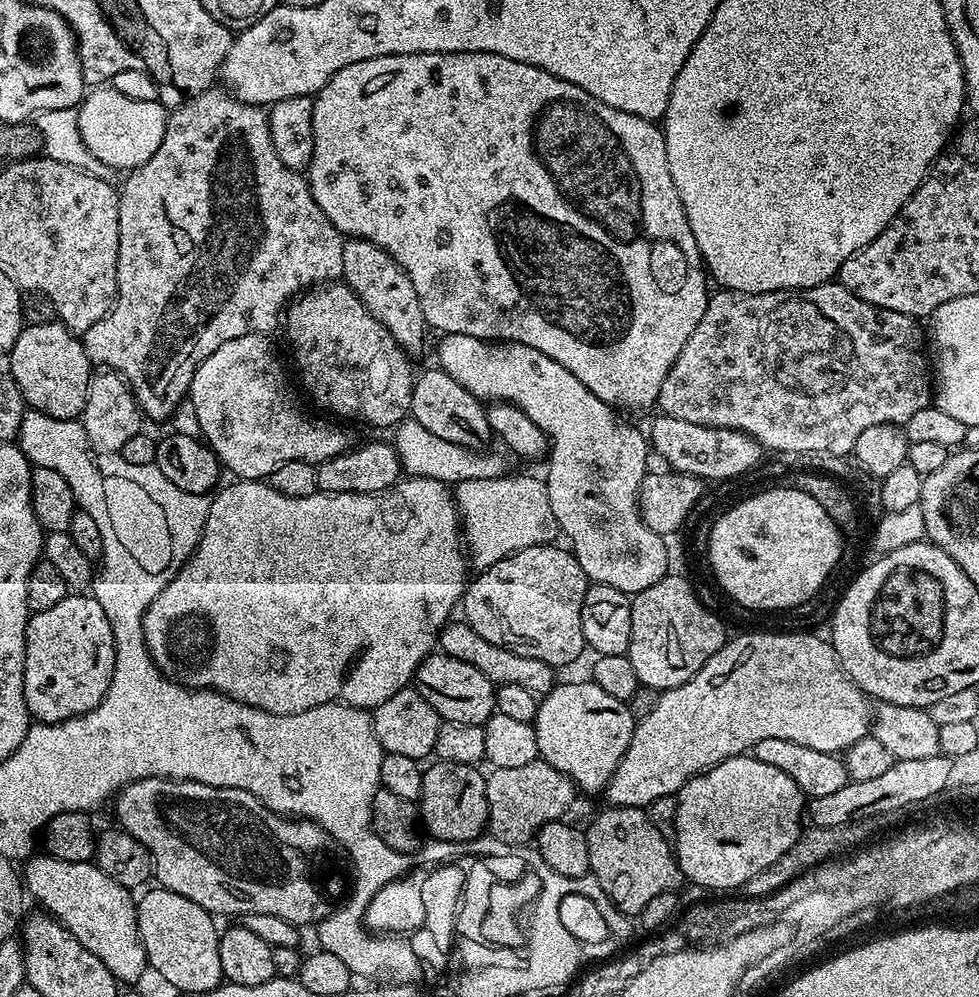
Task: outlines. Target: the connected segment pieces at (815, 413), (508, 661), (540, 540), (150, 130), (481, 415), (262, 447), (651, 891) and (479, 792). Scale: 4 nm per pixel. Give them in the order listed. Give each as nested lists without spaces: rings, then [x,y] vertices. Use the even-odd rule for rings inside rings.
[[[829,282],[819,284],[816,288],[807,290],[789,290],[787,292],[729,292],[727,290],[716,290],[708,297],[708,305],[706,306],[706,314],[702,318],[702,322],[698,322],[698,326],[694,330],[694,334],[690,334],[690,338],[686,342],[686,346],[682,346],[682,354],[678,354],[678,358],[674,362],[674,366],[670,366],[670,370],[666,374],[666,378],[662,382],[662,390],[658,401],[658,408],[665,416],[673,416],[674,418],[682,418],[682,422],[694,422],[698,426],[710,426],[711,428],[729,428],[735,432],[745,432],[747,436],[753,436],[761,446],[761,449],[768,450],[773,448],[776,452],[833,452],[836,456],[844,456],[855,453],[856,443],[862,433],[870,426],[878,426],[879,424],[899,424],[907,425],[910,418],[914,418],[914,414],[918,414],[918,410],[929,407],[930,401],[934,396],[934,388],[930,383],[930,360],[926,355],[926,336],[920,333],[920,328],[913,317],[906,314],[898,314],[894,310],[879,309],[870,306],[866,302],[862,302],[862,298],[858,298],[854,294],[850,294],[850,290],[846,290],[839,282]]]
[[[449,622],[440,631],[439,651],[445,652],[450,658],[458,658],[458,662],[470,662],[470,666],[482,670],[482,674],[486,674],[486,678],[490,678],[492,685],[522,686],[525,690],[533,692],[537,698],[542,698],[557,683],[557,669],[551,668],[546,662],[538,662],[538,658],[526,658],[522,654],[514,654],[502,646],[494,646],[494,642],[486,642],[486,638],[482,638],[482,634],[478,634],[478,630],[471,628],[468,623],[456,623]]]
[[[501,474],[494,478],[474,478],[455,485],[454,499],[456,510],[460,514],[462,540],[466,545],[467,555],[477,569],[489,568],[494,562],[506,558],[523,548],[553,543],[558,536],[554,510],[550,510],[548,485],[536,476],[507,476]]]
[[[96,86],[85,95],[77,111],[77,122],[81,130],[81,141],[89,148],[90,154],[104,162],[111,170],[131,170],[137,168],[158,146],[168,125],[169,113],[159,99],[144,100],[140,96],[128,96],[125,92],[114,90],[111,86]]]
[[[433,366],[429,372],[424,372],[421,376],[419,373],[415,377],[410,416],[411,419],[422,422],[430,434],[435,434],[446,442],[454,442],[454,446],[468,448],[471,452],[487,449],[487,444],[494,440],[485,405],[464,386],[458,386],[458,382],[454,382],[454,378],[450,378],[439,366]]]
[[[251,332],[233,340],[222,342],[214,354],[210,354],[200,364],[192,379],[190,400],[201,423],[203,439],[215,452],[221,465],[233,472],[233,477],[242,480],[264,480],[282,462],[305,460],[311,464],[321,464],[331,458],[349,451],[348,436],[331,419],[315,420],[308,412],[296,405],[296,396],[288,385],[284,364],[276,357],[269,337]]]
[[[605,807],[605,812],[600,812],[592,820],[592,825],[587,825],[588,845],[590,846],[590,874],[600,883],[602,890],[616,904],[619,912],[629,918],[639,917],[642,906],[650,902],[650,898],[669,891],[673,887],[676,876],[678,880],[678,865],[674,855],[673,845],[669,837],[663,836],[650,822],[647,811],[643,808],[617,808]]]
[[[436,760],[424,768],[422,794],[418,801],[420,819],[427,835],[451,844],[470,843],[485,835],[488,826],[486,776],[474,764]]]

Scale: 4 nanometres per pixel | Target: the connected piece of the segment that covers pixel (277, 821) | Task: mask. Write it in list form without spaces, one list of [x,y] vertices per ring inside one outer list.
[[[159,776],[127,784],[120,789],[115,797],[115,804],[116,820],[120,823],[117,825],[134,838],[138,838],[138,842],[142,842],[142,846],[146,846],[146,850],[152,855],[152,867],[159,887],[169,888],[174,894],[182,894],[182,898],[190,898],[190,902],[202,906],[217,917],[236,916],[236,918],[243,918],[246,914],[274,914],[274,918],[282,918],[297,926],[305,926],[304,924],[316,926],[333,911],[334,904],[328,901],[328,896],[324,891],[332,892],[339,886],[340,864],[338,861],[332,860],[334,844],[332,837],[328,835],[326,829],[313,821],[289,818],[281,816],[279,812],[271,812],[262,801],[254,798],[254,794],[250,794],[246,790],[215,788],[209,784],[199,784],[197,780],[161,780]]]

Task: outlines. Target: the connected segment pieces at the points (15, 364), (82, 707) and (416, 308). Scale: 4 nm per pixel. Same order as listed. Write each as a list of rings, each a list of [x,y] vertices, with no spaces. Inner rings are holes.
[[[64,322],[56,324],[32,324],[29,323],[18,334],[18,342],[10,349],[12,358],[12,373],[16,379],[18,390],[22,394],[25,405],[33,412],[41,412],[50,418],[62,418],[74,420],[84,415],[86,406],[86,394],[88,383],[94,375],[94,365],[88,359],[84,349],[84,341],[77,333],[69,331],[69,325]]]
[[[70,594],[50,610],[33,612],[26,626],[26,666],[24,667],[24,697],[29,717],[41,724],[61,724],[83,712],[94,710],[106,694],[114,674],[114,634],[110,622],[91,594]]]
[[[345,239],[342,250],[343,283],[354,290],[354,294],[370,310],[370,314],[394,339],[400,349],[409,357],[416,355],[424,348],[424,332],[426,325],[422,314],[422,302],[418,302],[418,290],[414,290],[414,282],[402,270],[402,266],[386,251],[369,240]]]

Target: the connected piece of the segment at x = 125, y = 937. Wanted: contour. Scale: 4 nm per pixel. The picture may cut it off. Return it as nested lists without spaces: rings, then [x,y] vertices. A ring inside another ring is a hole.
[[[36,854],[23,865],[22,880],[27,895],[31,899],[33,896],[43,911],[57,917],[64,928],[70,930],[70,934],[74,934],[86,950],[90,950],[90,954],[97,956],[115,974],[117,981],[136,980],[146,972],[148,959],[138,930],[137,901],[129,889],[114,882],[114,878],[110,878],[110,874],[106,874],[95,862],[62,862],[47,854]]]

